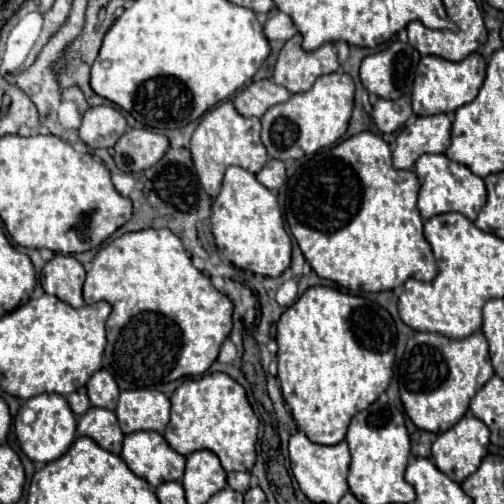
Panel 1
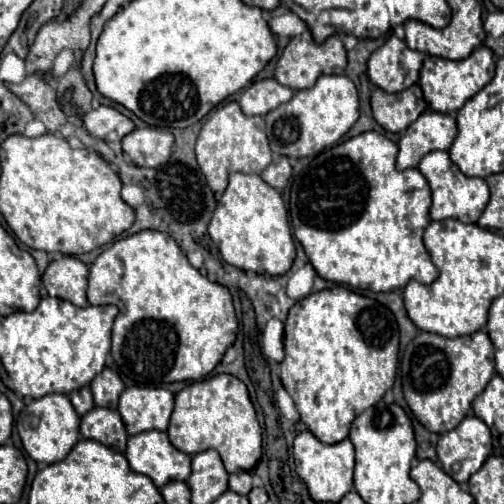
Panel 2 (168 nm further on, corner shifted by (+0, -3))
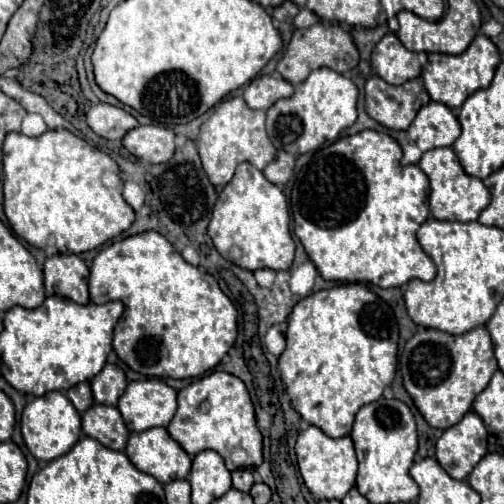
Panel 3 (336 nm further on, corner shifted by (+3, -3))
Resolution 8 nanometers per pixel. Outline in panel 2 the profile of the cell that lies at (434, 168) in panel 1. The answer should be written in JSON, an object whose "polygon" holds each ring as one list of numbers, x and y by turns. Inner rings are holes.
{"polygon":[[433,150,427,156,423,156,423,160,419,162,419,170,427,178,427,182,431,186,431,194,433,194,431,220,455,218,463,224,473,224,479,220,481,212,485,210,485,206,489,202,489,186,483,178,465,176,455,164,453,164,453,172,451,172,451,164,453,162,449,158,449,152,445,152,445,150]]}

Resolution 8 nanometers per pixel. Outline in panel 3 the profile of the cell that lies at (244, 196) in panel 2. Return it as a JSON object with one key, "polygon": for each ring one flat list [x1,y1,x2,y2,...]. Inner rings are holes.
{"polygon":[[248,162,236,168,234,178,220,192,212,220,208,224,208,236,222,258,244,270,288,270,294,260,294,240,290,236,288,204,278,186,268,182,264,174]]}

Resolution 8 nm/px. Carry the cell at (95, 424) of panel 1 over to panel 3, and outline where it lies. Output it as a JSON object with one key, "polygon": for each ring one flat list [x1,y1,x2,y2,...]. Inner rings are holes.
{"polygon":[[94,404,82,414,82,432,96,438,100,444,112,450,124,450,128,442,128,430,116,406]]}

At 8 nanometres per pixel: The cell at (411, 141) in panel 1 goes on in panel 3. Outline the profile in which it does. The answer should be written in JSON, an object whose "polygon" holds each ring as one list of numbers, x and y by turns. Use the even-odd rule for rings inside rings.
{"polygon":[[430,102,420,108,412,126,406,130,406,138,400,142,404,152,400,164,418,164,424,152,440,146,452,146,458,136,460,124,454,110,444,104]]}

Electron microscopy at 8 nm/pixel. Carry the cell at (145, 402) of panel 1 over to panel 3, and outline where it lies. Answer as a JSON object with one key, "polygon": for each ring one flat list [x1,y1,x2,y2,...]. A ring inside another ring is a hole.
{"polygon":[[142,380,130,382,126,392,118,400,118,410,124,416,124,422,130,432,142,432,154,426,166,428,176,412,176,390,166,386,162,380]]}

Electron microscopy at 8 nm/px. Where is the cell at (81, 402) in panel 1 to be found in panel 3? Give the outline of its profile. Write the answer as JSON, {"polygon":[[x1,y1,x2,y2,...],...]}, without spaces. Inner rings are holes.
{"polygon":[[82,382,82,384,74,386,74,388,70,388,66,396,70,398,70,402,74,404,74,408,76,408,80,414,94,404,92,390,90,390,90,384,88,384,88,382]]}

